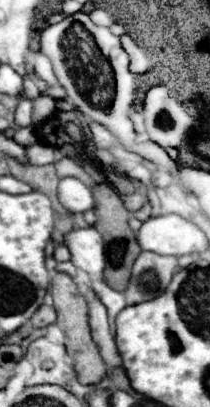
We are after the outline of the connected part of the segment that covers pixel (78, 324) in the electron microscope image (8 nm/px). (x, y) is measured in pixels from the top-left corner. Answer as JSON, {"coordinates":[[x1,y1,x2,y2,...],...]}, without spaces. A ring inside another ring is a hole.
{"coordinates":[[57,273,51,281,51,297,53,297,53,307,57,311,57,325,65,331,67,335,67,351,73,355,75,359,75,371,77,371,77,379,83,385,97,385,105,375,107,375,107,367,99,355,99,349,95,347,91,333,89,333,89,313,87,313,87,301,83,299,83,295,79,293,75,281,65,275,65,273]]}

